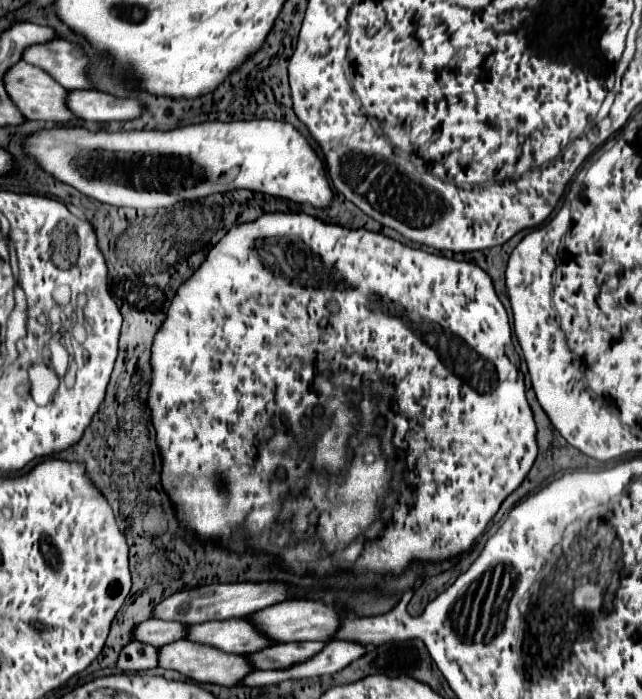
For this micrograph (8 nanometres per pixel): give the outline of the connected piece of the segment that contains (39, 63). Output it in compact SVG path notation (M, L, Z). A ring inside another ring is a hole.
M56 39L44 45L32 45L24 51L24 61L50 73L68 91L92 89L88 81L88 57L80 43Z

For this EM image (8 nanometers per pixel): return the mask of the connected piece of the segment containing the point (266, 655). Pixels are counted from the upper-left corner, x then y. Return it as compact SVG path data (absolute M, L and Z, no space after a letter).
M304 641L304 643L280 643L276 647L268 647L256 655L248 655L254 667L258 669L286 669L294 667L298 663L304 663L312 659L316 653L320 653L326 647L326 643L316 641Z

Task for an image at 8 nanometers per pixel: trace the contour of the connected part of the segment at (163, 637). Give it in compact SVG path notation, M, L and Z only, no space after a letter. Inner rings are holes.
M148 619L140 623L134 631L136 641L152 643L156 647L164 647L164 643L174 643L176 639L184 639L188 633L186 623L176 621L162 621L162 619Z

